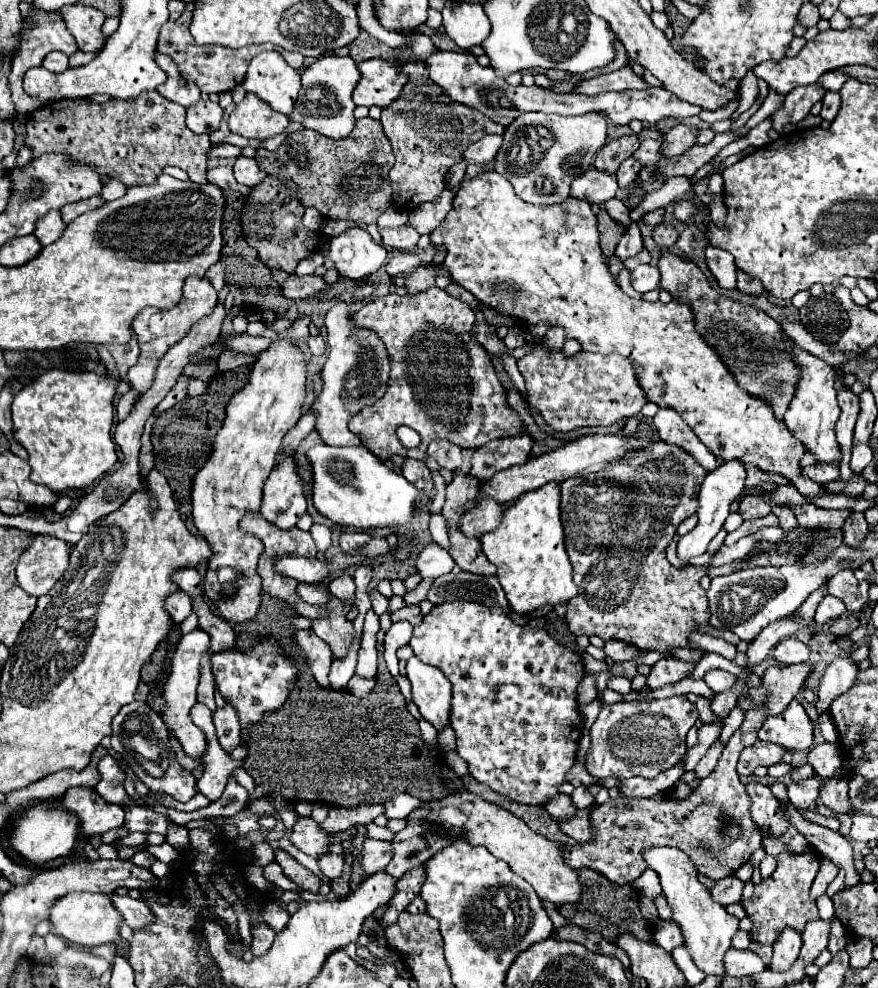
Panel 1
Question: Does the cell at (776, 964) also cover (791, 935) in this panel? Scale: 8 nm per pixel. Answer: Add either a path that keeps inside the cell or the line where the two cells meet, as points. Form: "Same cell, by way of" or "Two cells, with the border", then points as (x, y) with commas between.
Same cell, by way of (777, 958)

